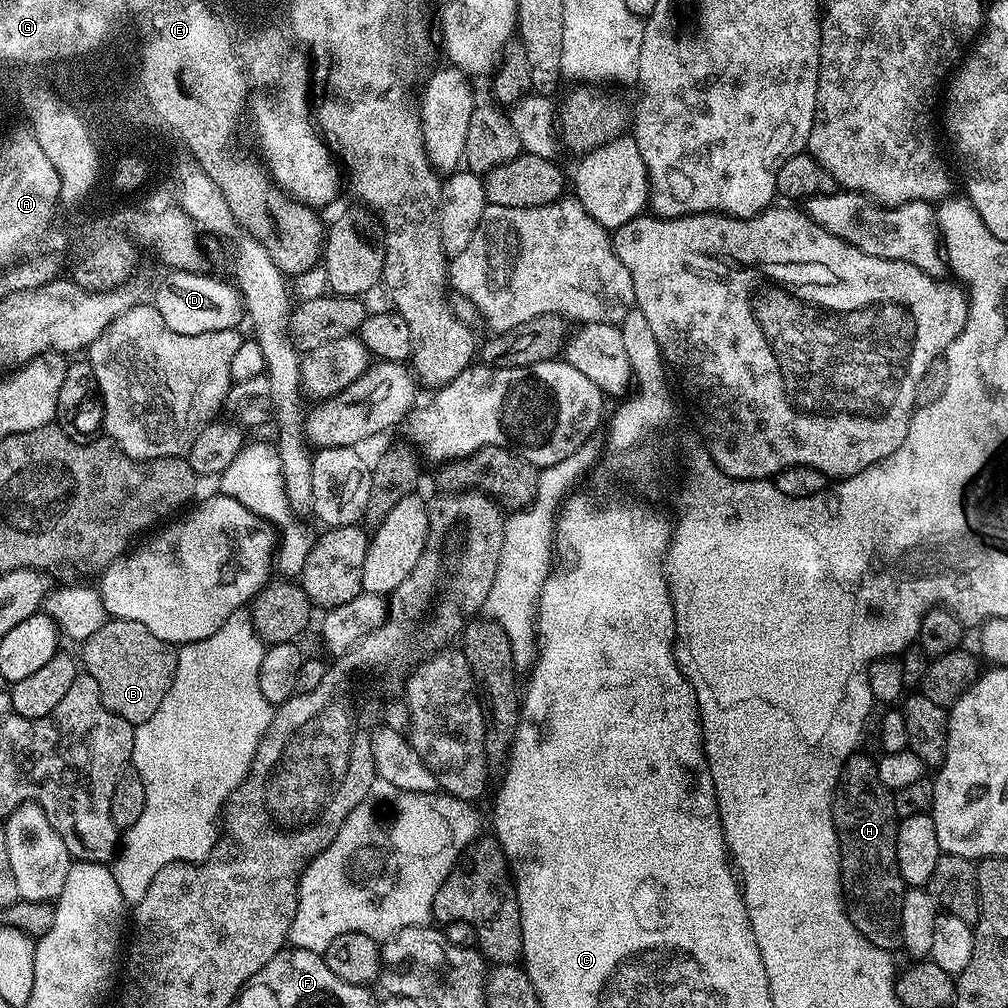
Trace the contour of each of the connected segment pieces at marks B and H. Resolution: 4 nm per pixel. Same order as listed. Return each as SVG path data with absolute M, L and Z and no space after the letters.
M108 618L90 638L82 641L82 648L83 671L98 682L106 710L126 718L133 726L154 718L174 682L177 649L173 645L150 634L142 622Z
M863 754L848 759L844 773L840 776L839 792L832 798L832 825L836 827L836 837L840 843L840 867L846 873L842 884L845 889L856 892L860 888L860 900L849 899L846 904L848 920L874 946L895 953L901 947L902 898L906 885L898 870L896 857L896 826L898 817L892 801L893 793L878 778L876 760L867 760Z

